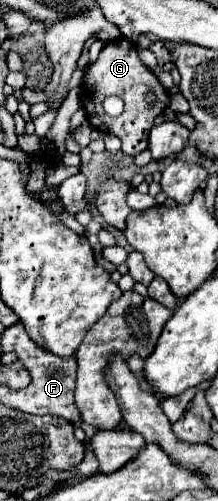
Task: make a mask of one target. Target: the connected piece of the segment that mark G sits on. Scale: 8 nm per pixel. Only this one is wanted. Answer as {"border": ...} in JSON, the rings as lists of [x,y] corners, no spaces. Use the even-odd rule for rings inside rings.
{"border":[[[120,37],[116,41],[106,43],[100,51],[96,63],[86,67],[84,81],[82,81],[82,105],[86,109],[86,117],[92,127],[98,131],[116,135],[122,141],[122,151],[130,157],[138,155],[148,145],[148,131],[154,125],[154,119],[168,107],[168,91],[160,85],[158,77],[140,61],[136,43]],[[108,95],[118,95],[124,101],[124,113],[118,117],[110,117],[102,109],[102,101]],[[148,95],[156,95],[154,105],[146,101]]]}

